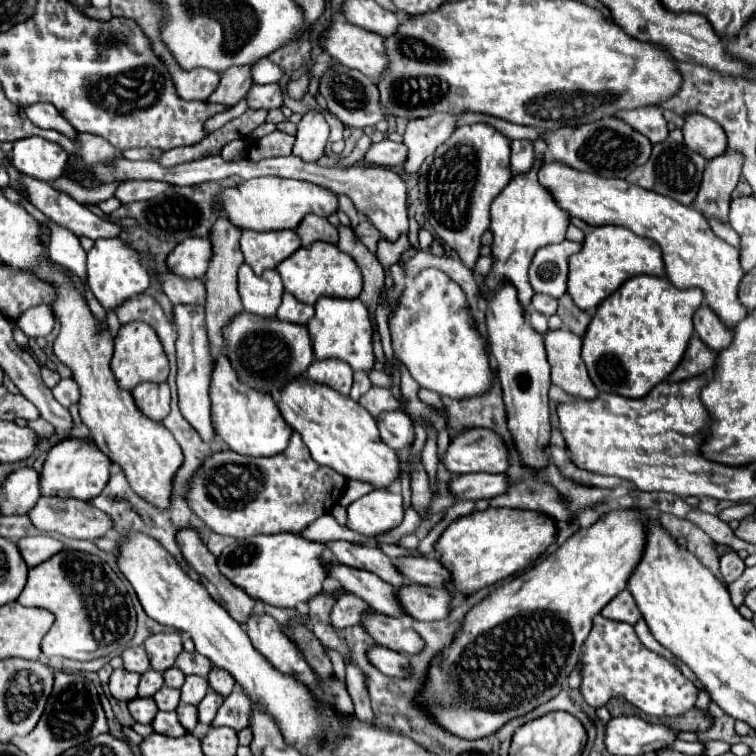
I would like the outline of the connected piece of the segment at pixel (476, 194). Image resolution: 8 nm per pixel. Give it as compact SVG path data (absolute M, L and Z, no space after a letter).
M478 123L458 127L448 143L440 145L420 167L418 199L424 217L438 239L454 249L470 271L474 271L480 259L482 233L490 227L490 203L512 179L508 159L510 141L494 127Z

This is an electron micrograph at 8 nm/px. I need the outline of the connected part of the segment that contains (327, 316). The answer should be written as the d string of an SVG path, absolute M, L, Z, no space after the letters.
M320 297L314 305L316 315L308 323L308 331L312 337L314 357L322 359L342 359L346 361L352 371L370 371L376 363L372 351L372 325L368 319L368 311L358 299L334 299L334 297Z

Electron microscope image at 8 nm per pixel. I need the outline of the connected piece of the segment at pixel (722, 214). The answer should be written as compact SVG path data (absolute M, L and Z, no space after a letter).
M726 149L726 153L710 159L706 163L704 179L696 197L696 207L704 217L716 217L728 221L730 193L734 191L744 165L744 155L736 149Z

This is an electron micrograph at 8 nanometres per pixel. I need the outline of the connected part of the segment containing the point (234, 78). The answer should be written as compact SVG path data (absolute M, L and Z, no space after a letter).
M242 65L242 67L230 67L222 73L218 89L208 97L212 103L224 103L224 105L236 105L254 85L252 81L252 67L254 65Z

